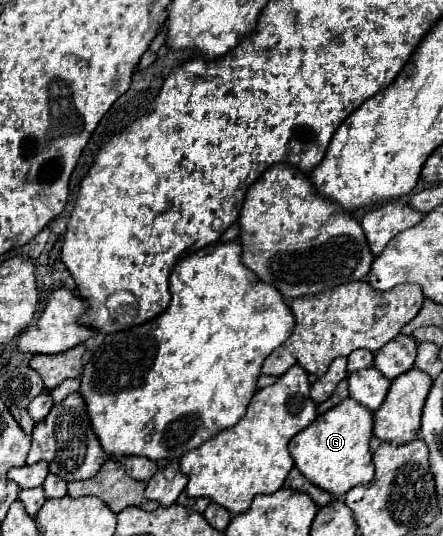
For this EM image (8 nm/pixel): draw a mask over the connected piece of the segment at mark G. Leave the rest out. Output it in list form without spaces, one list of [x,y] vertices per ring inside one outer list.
[[[351,397],[319,415],[307,429],[299,431],[291,443],[289,453],[293,455],[295,467],[317,487],[341,497],[351,487],[369,483],[375,477],[375,465],[369,451],[369,439],[373,435],[373,411],[365,409]]]

